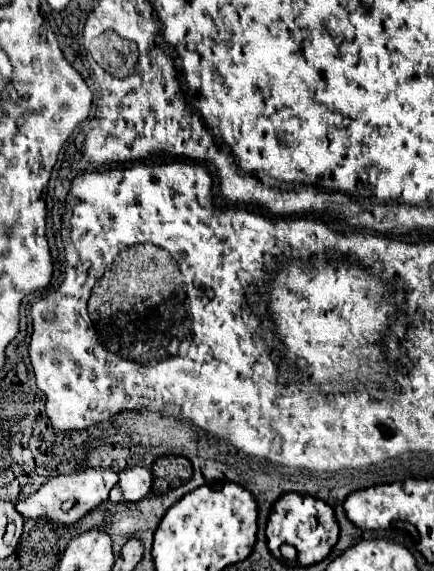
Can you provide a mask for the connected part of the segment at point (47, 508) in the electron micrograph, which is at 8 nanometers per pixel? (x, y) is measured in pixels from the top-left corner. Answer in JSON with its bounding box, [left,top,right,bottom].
[16,468,118,526]

